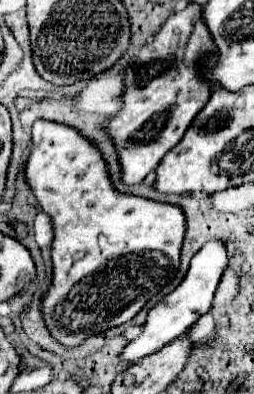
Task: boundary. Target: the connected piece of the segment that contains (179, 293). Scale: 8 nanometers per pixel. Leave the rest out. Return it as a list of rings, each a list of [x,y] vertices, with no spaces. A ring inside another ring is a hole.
[[[210,239],[192,257],[190,269],[188,269],[184,281],[170,295],[166,295],[156,307],[150,309],[142,335],[126,345],[126,349],[122,353],[122,359],[136,363],[138,359],[142,359],[146,355],[156,353],[158,349],[162,349],[164,345],[168,345],[176,337],[184,335],[204,313],[208,313],[210,307],[212,307],[212,299],[214,299],[214,293],[218,289],[218,283],[220,283],[220,279],[222,279],[222,275],[228,267],[228,259],[230,259],[230,253],[228,253],[226,243],[222,239]]]

